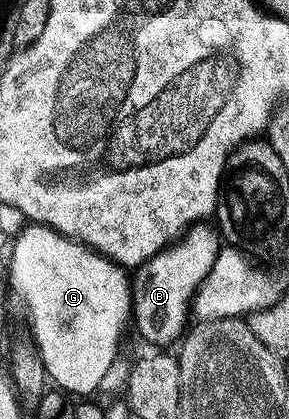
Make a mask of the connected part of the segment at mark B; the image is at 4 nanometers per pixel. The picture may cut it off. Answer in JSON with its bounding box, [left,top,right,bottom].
[131,223,222,347]

